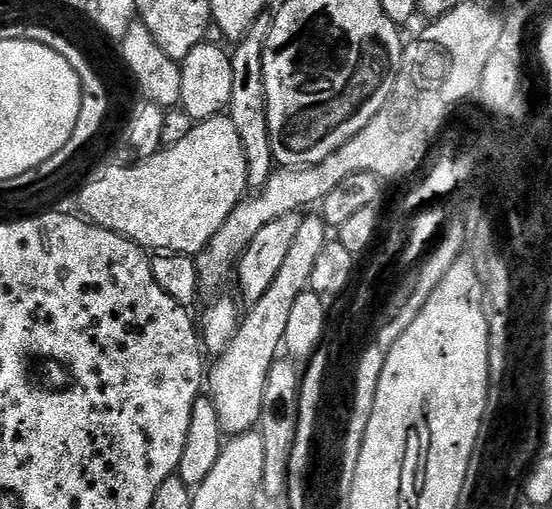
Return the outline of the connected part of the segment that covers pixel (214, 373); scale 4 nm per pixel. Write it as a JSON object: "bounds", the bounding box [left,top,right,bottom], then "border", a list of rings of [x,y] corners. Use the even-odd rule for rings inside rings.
{"bounds":[206,213,330,436],"border":[[[316,213],[307,215],[301,218],[294,241],[290,241],[290,250],[286,253],[286,261],[282,261],[282,269],[278,269],[278,277],[274,277],[270,289],[262,293],[260,300],[247,308],[236,336],[221,355],[215,356],[216,364],[213,367],[211,364],[207,372],[206,387],[212,390],[209,392],[218,409],[220,430],[229,436],[246,434],[259,424],[267,373],[281,350],[286,325],[289,325],[290,309],[299,295],[309,290],[314,264],[330,241],[330,228],[321,216]]]}

